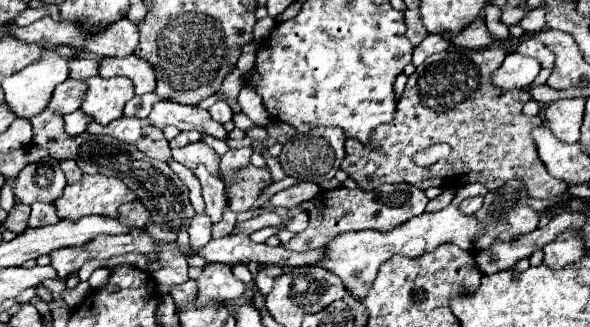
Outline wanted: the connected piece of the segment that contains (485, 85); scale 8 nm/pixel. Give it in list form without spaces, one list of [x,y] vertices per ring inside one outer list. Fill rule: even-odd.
[[[489,45],[479,51],[449,49],[427,57],[409,77],[393,121],[373,133],[379,151],[373,153],[361,143],[347,139],[341,169],[365,191],[383,183],[411,183],[419,189],[459,189],[475,181],[483,181],[491,191],[513,177],[521,177],[529,189],[529,197],[549,199],[565,193],[567,183],[551,177],[545,165],[541,165],[537,149],[533,149],[529,129],[539,125],[541,117],[521,113],[523,105],[531,99],[529,91],[505,91],[491,83],[491,75],[503,63],[505,55],[507,51],[501,45]],[[437,143],[449,143],[453,153],[429,167],[419,167],[413,161],[415,153]]]

